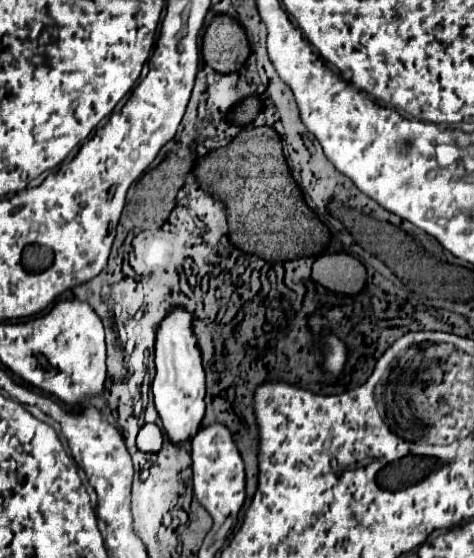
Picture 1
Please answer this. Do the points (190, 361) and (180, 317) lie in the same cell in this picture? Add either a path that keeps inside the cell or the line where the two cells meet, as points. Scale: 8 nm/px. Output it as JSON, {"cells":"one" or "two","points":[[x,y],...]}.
{"cells":"one","points":[[185,356]]}

